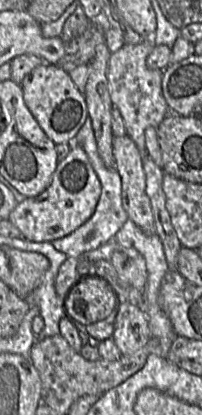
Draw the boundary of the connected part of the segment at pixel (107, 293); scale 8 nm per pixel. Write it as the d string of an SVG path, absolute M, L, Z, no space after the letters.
M102 278L81 281L69 290L64 299L66 316L86 326L107 318L117 305L115 291Z

